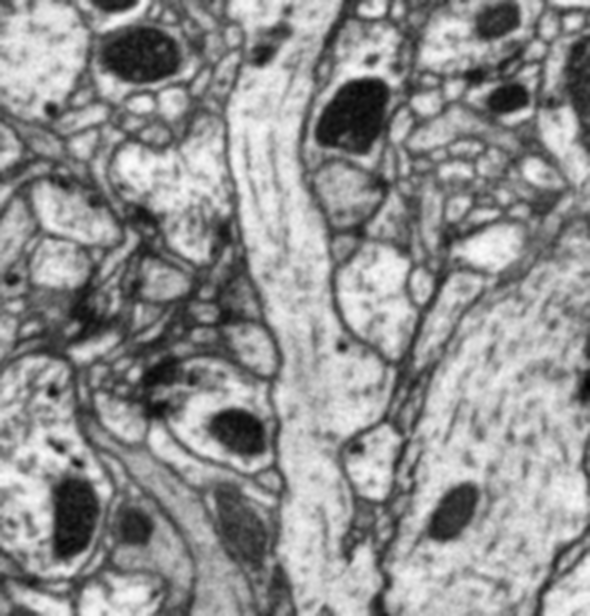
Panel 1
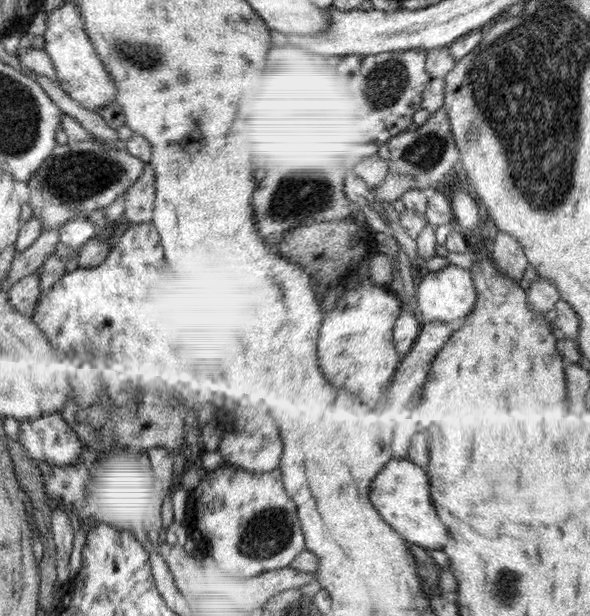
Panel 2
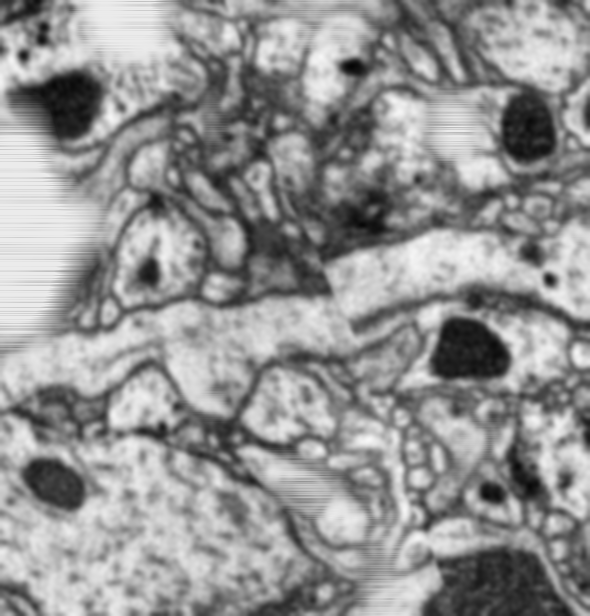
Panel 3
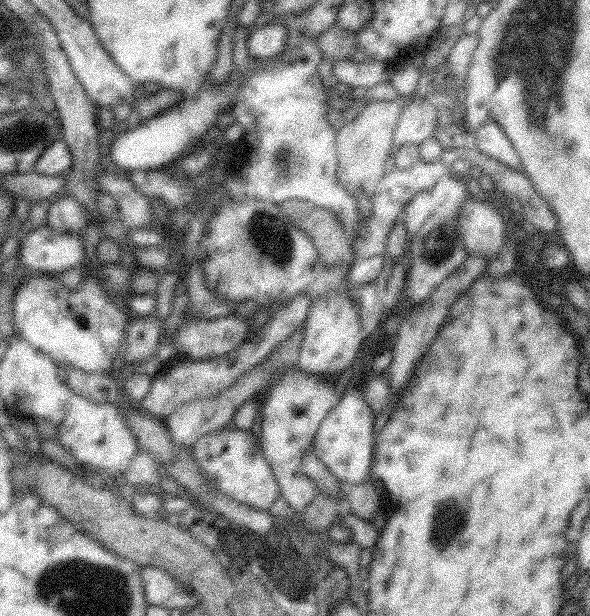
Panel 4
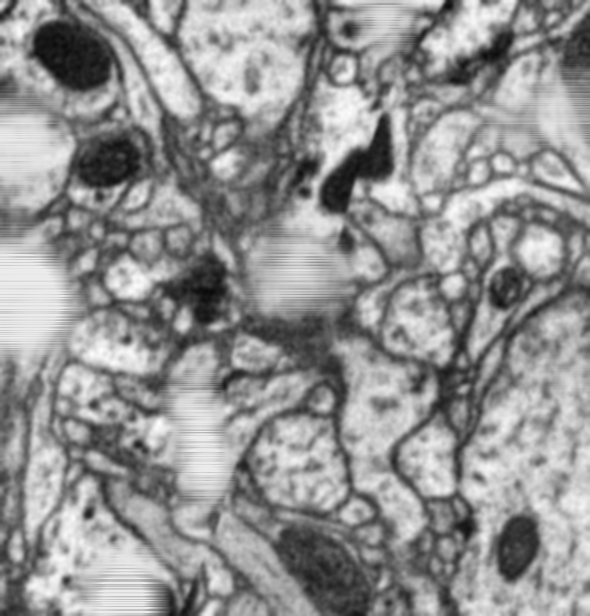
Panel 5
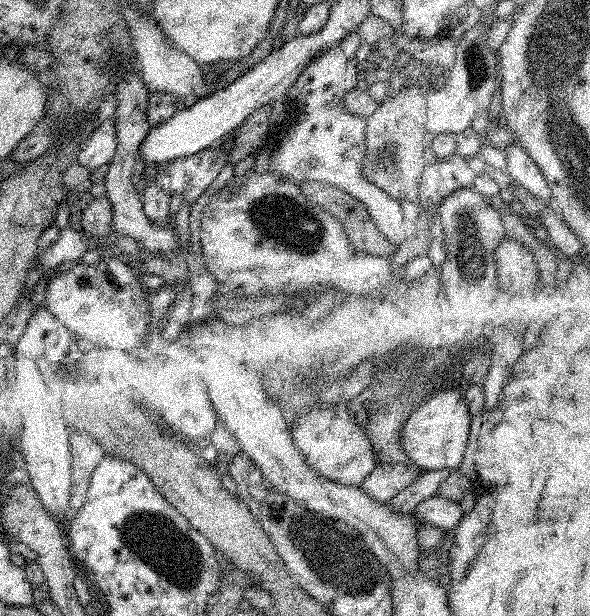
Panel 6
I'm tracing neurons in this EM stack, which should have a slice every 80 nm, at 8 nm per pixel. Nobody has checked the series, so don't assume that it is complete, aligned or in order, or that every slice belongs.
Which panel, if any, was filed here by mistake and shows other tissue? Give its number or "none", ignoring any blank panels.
none

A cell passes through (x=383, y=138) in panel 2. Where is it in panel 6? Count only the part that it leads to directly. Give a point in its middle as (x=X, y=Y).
(x=428, y=6)

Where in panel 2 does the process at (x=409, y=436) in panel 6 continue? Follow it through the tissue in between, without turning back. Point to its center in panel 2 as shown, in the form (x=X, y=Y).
(x=401, y=494)

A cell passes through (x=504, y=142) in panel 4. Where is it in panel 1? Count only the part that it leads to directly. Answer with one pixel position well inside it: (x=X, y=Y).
(x=538, y=173)

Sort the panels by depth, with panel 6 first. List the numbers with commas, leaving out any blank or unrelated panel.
6, 4, 5, 3, 1, 2

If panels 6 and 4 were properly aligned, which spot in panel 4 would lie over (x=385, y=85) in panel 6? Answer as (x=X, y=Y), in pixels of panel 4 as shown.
(x=354, y=99)

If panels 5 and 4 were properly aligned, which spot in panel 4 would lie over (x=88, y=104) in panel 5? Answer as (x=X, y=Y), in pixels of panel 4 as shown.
(x=5, y=79)

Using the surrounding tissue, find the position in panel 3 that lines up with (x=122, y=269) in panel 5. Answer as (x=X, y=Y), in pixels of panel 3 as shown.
(x=411, y=107)

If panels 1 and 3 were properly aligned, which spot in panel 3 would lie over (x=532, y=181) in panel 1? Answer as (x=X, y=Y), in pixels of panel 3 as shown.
(x=408, y=535)

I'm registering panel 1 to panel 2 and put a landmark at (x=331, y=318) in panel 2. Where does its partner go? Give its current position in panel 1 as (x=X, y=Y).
(x=346, y=263)

